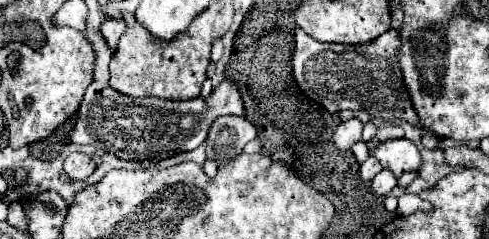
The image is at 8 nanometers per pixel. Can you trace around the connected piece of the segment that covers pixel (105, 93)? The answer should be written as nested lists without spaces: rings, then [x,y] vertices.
[[[85,29],[87,41],[95,51],[95,75],[93,83],[87,87],[85,97],[79,107],[79,119],[75,129],[71,131],[71,143],[93,145],[95,149],[103,149],[113,153],[119,159],[127,161],[161,161],[171,155],[197,149],[211,127],[211,123],[221,115],[241,115],[245,117],[245,107],[241,99],[239,87],[225,79],[213,93],[205,97],[197,97],[191,101],[171,101],[157,97],[125,97],[111,89],[109,79],[109,61],[111,49],[101,31]]]

